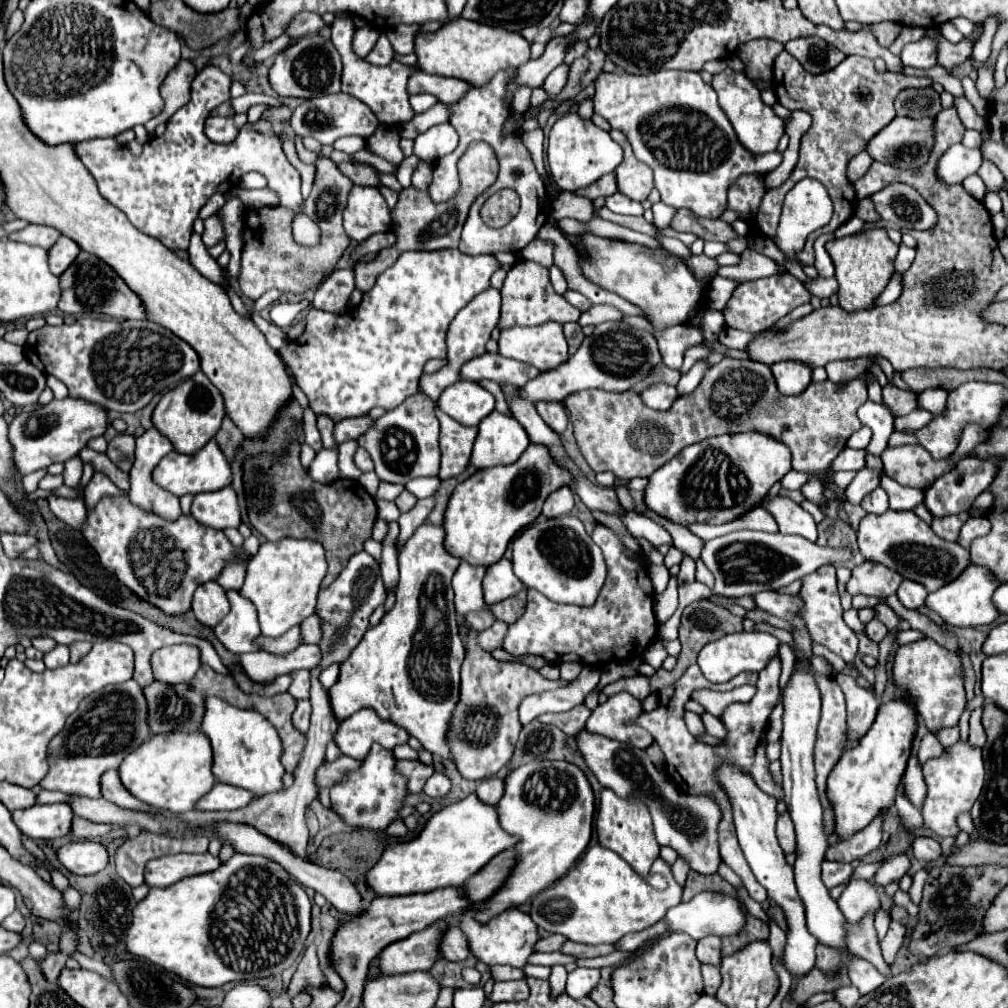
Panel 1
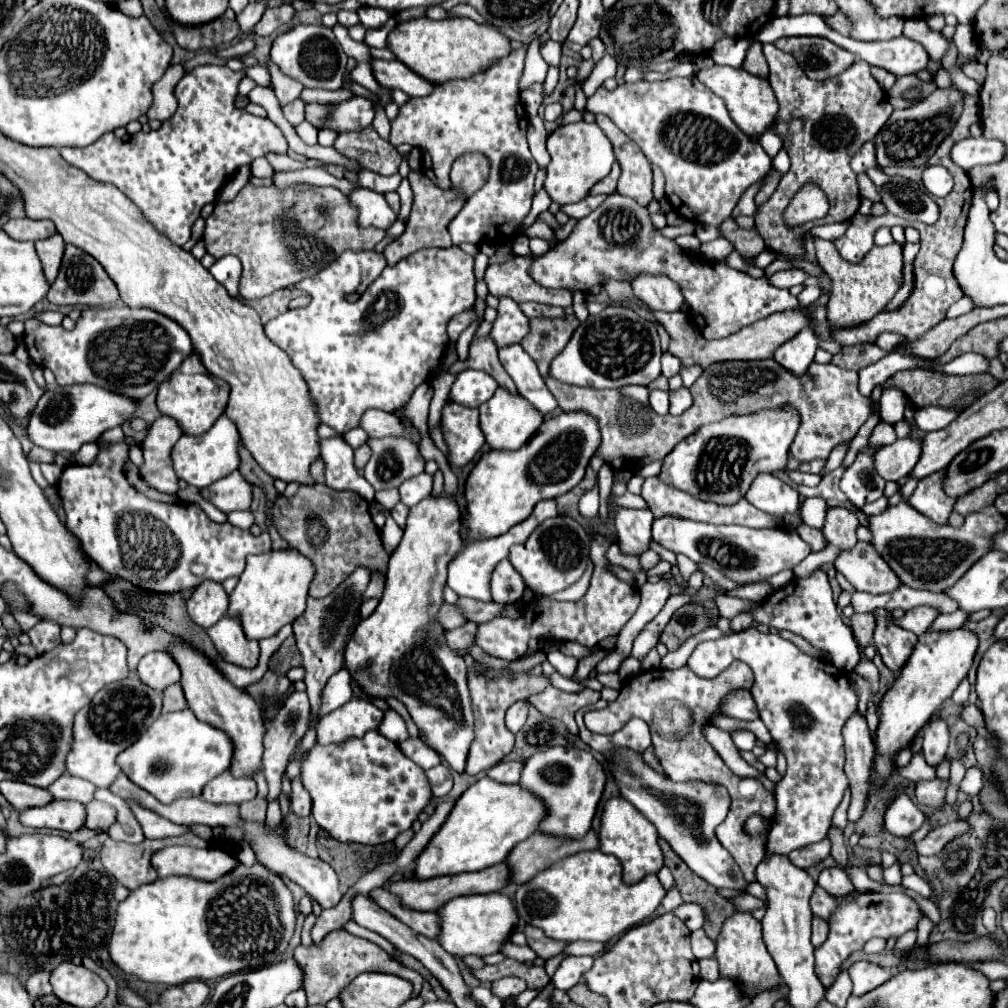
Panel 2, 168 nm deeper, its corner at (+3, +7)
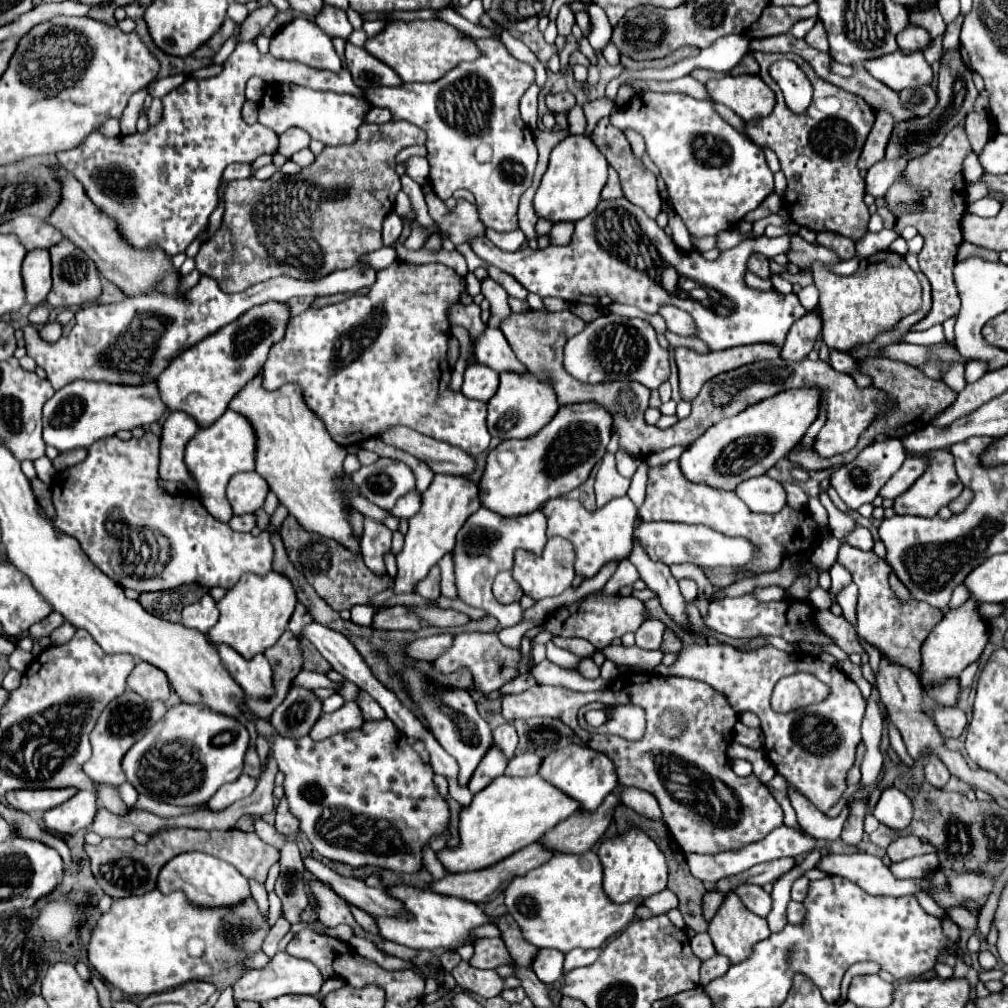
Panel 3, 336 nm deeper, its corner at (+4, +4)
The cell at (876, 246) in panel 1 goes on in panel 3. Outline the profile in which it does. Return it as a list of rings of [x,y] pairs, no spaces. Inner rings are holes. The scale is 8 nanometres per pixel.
[[[879,251],[867,257],[851,277],[837,277],[825,271],[819,261],[813,265],[813,275],[823,319],[821,337],[829,349],[841,353],[849,353],[855,345],[871,343],[879,333],[891,331],[903,317],[921,307],[921,283],[915,271],[905,263],[903,255],[891,251]]]

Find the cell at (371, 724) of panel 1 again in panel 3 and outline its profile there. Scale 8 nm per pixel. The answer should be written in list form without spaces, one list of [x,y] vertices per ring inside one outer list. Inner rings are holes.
[[[347,701],[341,709],[333,711],[333,713],[323,713],[319,723],[315,723],[315,727],[309,731],[309,737],[313,741],[323,741],[335,733],[343,733],[343,731],[351,731],[363,725],[363,715],[361,709],[357,707],[357,703]]]

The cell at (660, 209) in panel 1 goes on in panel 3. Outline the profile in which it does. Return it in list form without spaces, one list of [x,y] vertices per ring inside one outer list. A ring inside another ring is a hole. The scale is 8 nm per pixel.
[[[675,212],[669,214],[668,226],[672,230],[672,239],[674,243],[684,251],[692,249],[690,235],[682,219]]]

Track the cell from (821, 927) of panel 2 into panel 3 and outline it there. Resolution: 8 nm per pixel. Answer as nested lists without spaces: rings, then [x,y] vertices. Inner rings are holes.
[[[791,901],[789,905],[787,905],[787,921],[789,923],[801,923],[805,919],[805,911],[803,911],[803,903],[795,903],[795,901]]]

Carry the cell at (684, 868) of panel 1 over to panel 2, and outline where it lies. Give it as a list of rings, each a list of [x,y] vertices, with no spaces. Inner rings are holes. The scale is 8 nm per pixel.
[[[676,884],[670,888],[670,892],[666,894],[666,900],[662,902],[662,908],[666,910],[666,912],[670,912],[670,910],[674,910],[676,906],[680,906],[682,904],[682,898],[680,898],[680,890],[676,888]]]

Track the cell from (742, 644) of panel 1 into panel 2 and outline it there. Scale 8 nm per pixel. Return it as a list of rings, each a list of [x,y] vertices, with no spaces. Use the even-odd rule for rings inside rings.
[[[756,626],[720,640],[700,642],[686,664],[702,678],[716,678],[734,660],[742,660],[754,670],[752,696],[760,718],[772,738],[784,748],[788,760],[788,770],[776,786],[778,822],[772,824],[768,840],[768,852],[788,854],[828,834],[832,814],[848,786],[848,778],[844,776],[842,726],[856,710],[858,698],[850,686],[848,672],[838,670],[826,660],[810,658],[790,640],[770,632],[764,634]]]

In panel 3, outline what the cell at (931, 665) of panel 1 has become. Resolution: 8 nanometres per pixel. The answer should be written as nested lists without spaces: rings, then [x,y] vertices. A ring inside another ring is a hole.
[[[931,757],[929,763],[925,765],[925,781],[937,789],[943,789],[943,785],[949,781],[949,777],[951,777],[951,773],[947,771],[947,767],[939,759]]]

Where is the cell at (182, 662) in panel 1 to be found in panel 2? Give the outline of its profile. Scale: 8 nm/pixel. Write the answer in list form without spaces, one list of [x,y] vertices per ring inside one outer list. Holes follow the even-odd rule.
[[[150,652],[146,654],[138,664],[138,676],[144,684],[148,684],[154,690],[164,690],[170,684],[176,684],[180,680],[180,666],[176,660],[164,652]]]

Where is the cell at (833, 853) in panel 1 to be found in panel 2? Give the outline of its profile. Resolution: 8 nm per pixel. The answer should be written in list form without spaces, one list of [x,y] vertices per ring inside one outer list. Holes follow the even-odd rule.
[[[824,838],[816,844],[808,844],[808,848],[798,848],[796,852],[790,852],[788,858],[792,860],[792,864],[796,864],[798,868],[810,868],[820,864],[826,856],[830,856],[830,840]]]

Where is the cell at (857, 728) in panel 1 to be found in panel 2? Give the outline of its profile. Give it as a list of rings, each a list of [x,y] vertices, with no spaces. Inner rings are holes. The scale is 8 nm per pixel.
[[[856,710],[842,728],[844,736],[844,750],[846,750],[846,766],[844,772],[850,780],[852,788],[852,804],[848,808],[848,820],[856,822],[860,820],[866,802],[868,802],[868,790],[870,790],[870,768],[872,768],[872,756],[874,756],[874,744],[870,738],[870,728],[866,718]]]

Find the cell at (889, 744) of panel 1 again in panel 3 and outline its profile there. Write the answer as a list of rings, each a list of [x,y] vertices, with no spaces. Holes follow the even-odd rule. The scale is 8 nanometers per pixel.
[[[967,599],[963,607],[949,609],[943,615],[941,623],[929,633],[927,641],[923,643],[921,681],[933,683],[933,681],[943,681],[947,677],[957,677],[969,663],[979,659],[983,647],[987,645],[987,639],[989,639],[989,627],[987,621],[983,621],[983,617],[979,615],[979,603],[975,603],[975,599]]]

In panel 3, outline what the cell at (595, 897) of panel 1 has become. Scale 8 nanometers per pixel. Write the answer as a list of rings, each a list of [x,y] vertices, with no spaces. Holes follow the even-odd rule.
[[[595,851],[581,855],[559,853],[545,865],[531,869],[529,873],[515,877],[505,889],[505,905],[509,915],[517,921],[523,939],[543,949],[551,947],[561,953],[569,953],[575,947],[599,949],[619,933],[635,917],[639,901],[623,905],[611,903],[603,889],[603,867]]]

